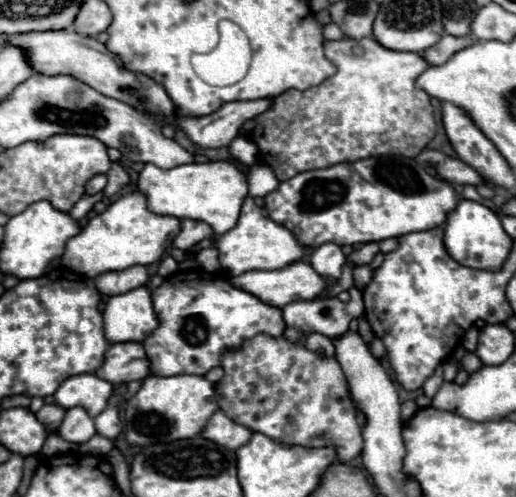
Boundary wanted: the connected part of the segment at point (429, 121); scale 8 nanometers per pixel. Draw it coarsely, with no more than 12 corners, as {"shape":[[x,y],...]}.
{"shape":[[326,41],[250,139],[278,181],[434,139],[422,55]]}

